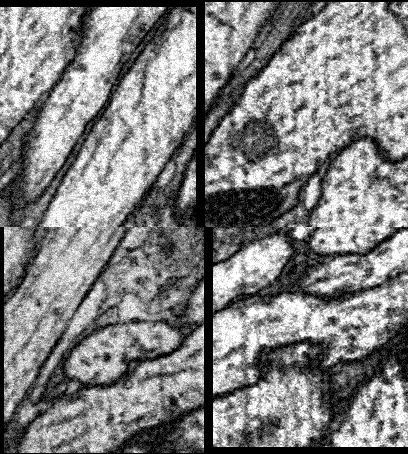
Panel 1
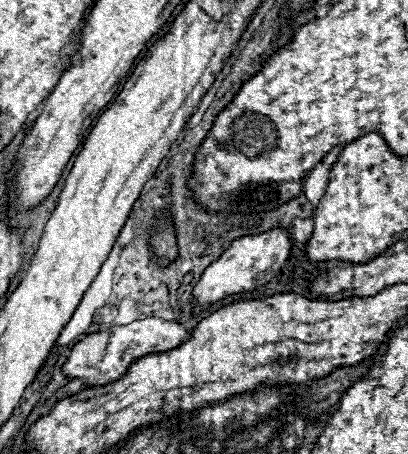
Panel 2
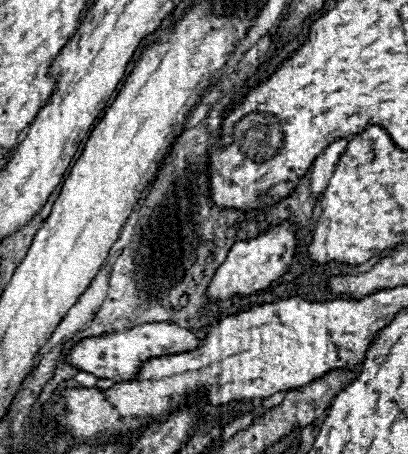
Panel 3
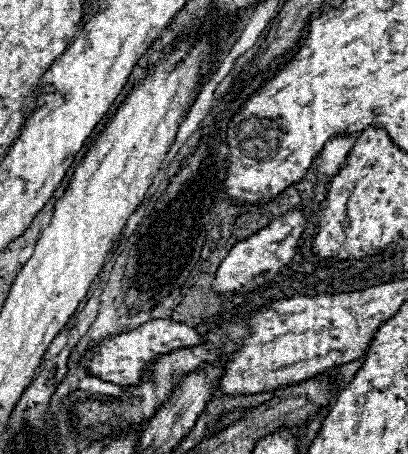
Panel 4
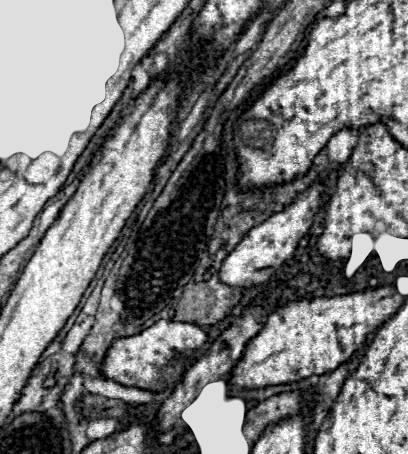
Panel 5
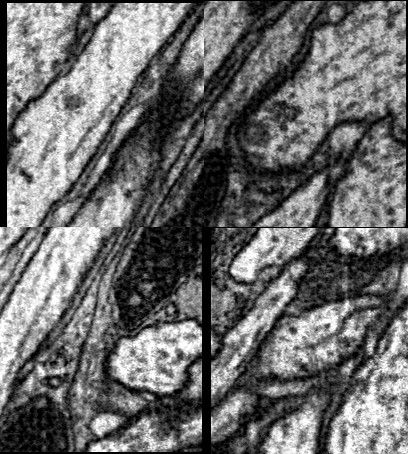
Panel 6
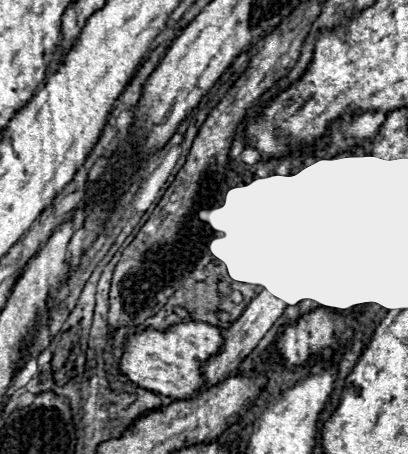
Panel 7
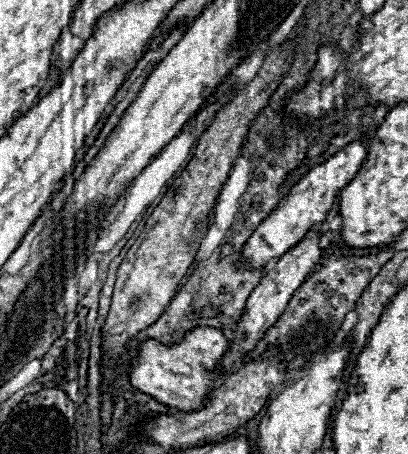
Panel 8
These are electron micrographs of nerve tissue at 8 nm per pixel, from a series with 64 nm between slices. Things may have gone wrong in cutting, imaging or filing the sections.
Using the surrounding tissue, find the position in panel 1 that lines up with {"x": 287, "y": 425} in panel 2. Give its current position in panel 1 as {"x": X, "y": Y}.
{"x": 297, "y": 416}

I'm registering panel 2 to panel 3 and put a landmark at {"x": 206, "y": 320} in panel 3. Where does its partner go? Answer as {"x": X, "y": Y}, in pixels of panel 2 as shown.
{"x": 202, "y": 314}

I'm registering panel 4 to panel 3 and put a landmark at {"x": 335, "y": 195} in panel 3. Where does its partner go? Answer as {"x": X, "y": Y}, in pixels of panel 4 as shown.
{"x": 335, "y": 197}

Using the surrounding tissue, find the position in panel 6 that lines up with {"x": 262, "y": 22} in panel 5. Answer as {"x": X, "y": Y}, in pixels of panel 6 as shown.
{"x": 260, "y": 23}

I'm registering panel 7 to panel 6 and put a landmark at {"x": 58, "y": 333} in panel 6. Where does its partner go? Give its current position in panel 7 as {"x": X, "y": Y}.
{"x": 58, "y": 332}

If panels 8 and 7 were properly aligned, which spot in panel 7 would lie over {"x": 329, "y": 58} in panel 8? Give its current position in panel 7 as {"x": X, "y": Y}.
{"x": 329, "y": 57}

